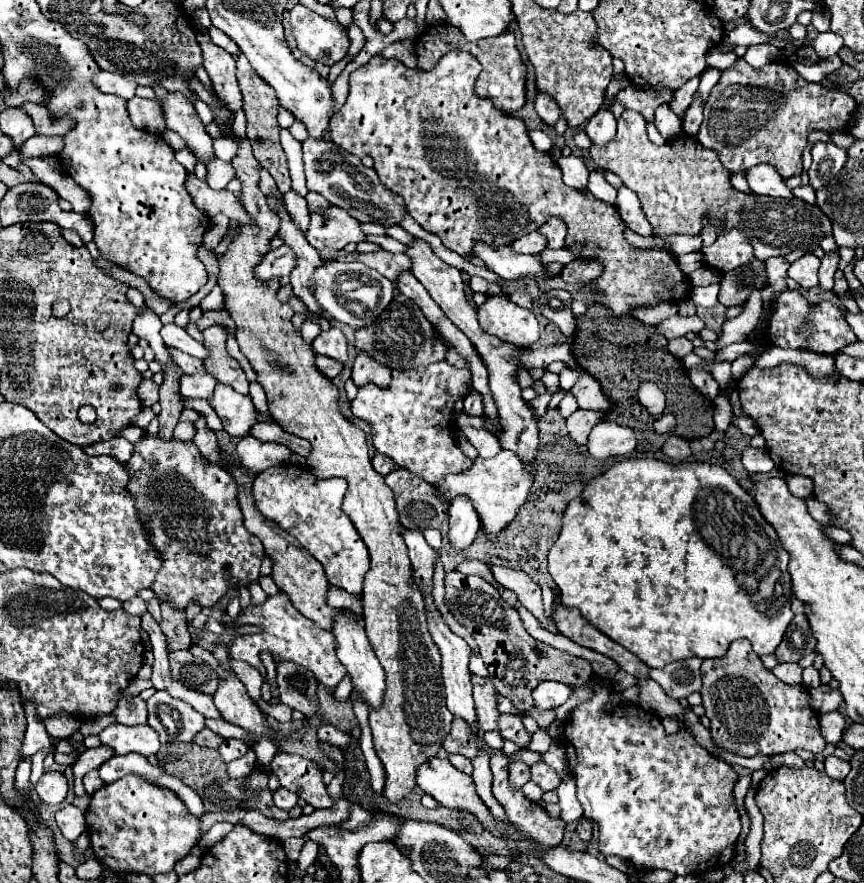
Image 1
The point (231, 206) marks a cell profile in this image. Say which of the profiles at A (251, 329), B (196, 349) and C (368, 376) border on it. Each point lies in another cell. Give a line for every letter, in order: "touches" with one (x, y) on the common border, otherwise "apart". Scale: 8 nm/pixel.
A: touches (239, 205)
B: apart
C: apart

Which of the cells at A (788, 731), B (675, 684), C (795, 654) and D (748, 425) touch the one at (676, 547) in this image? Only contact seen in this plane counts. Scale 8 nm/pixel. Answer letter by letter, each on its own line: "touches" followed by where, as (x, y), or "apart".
A: touches (730, 645)
B: touches (677, 660)
C: touches (788, 624)
D: apart

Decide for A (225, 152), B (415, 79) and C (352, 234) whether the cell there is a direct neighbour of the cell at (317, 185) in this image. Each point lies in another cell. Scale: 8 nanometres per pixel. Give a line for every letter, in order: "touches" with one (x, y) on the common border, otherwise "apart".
A: apart
B: touches (389, 190)
C: touches (348, 213)

